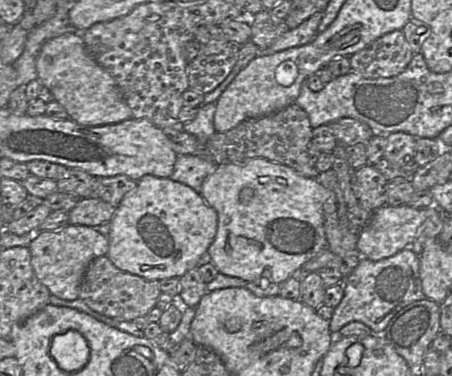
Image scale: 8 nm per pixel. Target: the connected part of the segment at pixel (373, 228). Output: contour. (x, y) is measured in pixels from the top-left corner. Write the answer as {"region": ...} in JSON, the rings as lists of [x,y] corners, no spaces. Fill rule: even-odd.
{"region":[[[409,205],[389,206],[375,210],[368,224],[360,232],[357,242],[357,252],[362,258],[380,261],[389,258],[403,249],[410,249],[420,226],[426,219],[427,208],[415,209]]]}

